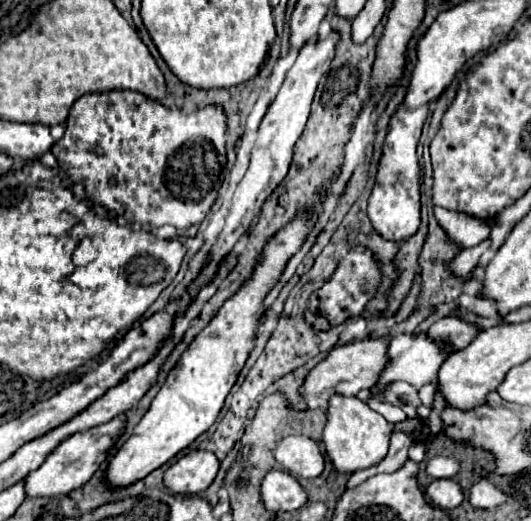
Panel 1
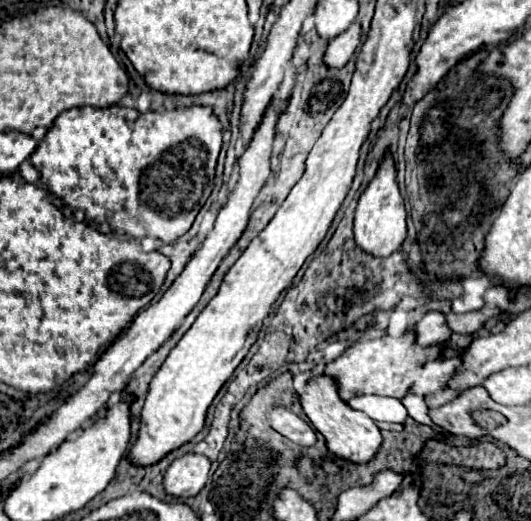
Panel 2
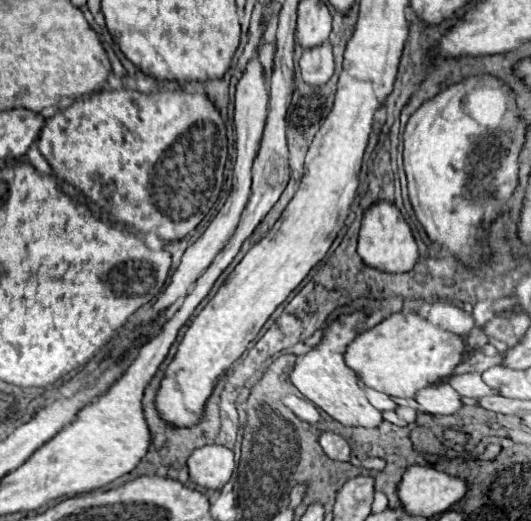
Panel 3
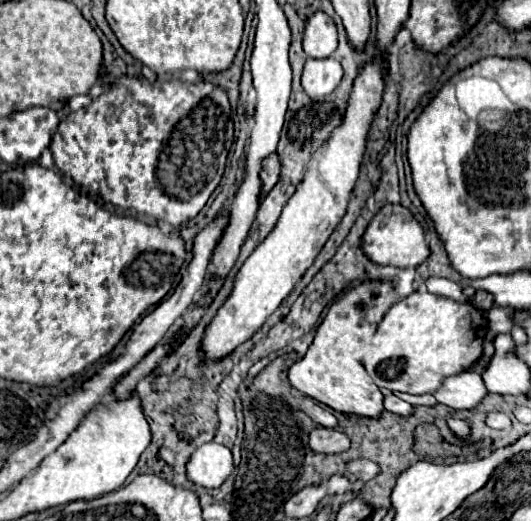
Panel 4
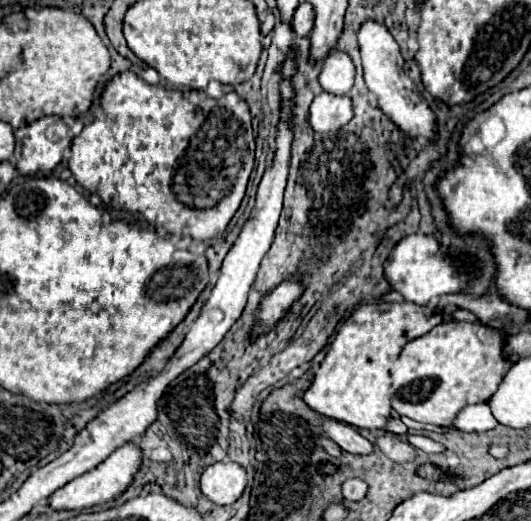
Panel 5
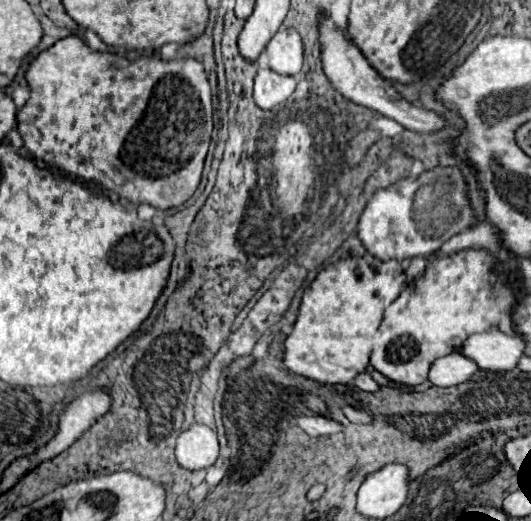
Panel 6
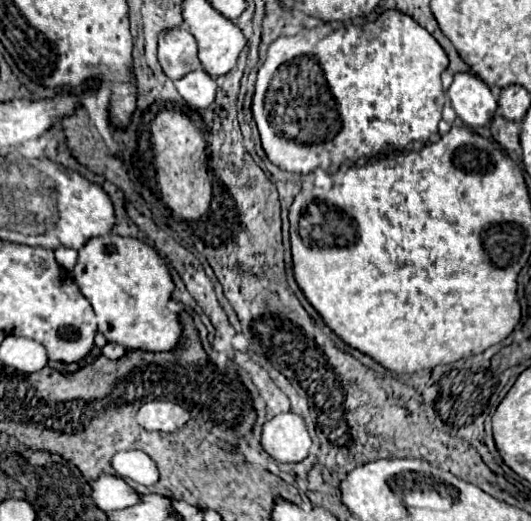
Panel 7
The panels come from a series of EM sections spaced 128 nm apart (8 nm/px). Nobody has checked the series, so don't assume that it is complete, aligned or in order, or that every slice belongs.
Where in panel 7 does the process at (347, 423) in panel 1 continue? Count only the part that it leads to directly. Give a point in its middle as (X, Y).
(128, 286)

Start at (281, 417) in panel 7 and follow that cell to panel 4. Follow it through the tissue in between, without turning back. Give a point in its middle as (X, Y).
(213, 463)

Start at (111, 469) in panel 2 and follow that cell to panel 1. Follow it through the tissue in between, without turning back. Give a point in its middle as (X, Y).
(73, 463)

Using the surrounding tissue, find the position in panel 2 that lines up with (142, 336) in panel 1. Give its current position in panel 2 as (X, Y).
(127, 350)

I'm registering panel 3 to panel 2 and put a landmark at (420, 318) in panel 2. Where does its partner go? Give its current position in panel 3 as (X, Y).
(421, 327)

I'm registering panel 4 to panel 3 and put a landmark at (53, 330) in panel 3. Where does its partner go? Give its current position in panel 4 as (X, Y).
(56, 325)

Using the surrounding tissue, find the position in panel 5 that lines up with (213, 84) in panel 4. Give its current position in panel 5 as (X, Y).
(230, 107)

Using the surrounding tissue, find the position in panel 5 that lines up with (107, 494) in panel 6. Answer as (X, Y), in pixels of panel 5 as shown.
(133, 516)

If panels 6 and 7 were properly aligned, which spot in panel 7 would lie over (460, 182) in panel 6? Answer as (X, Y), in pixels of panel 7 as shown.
(12, 183)

